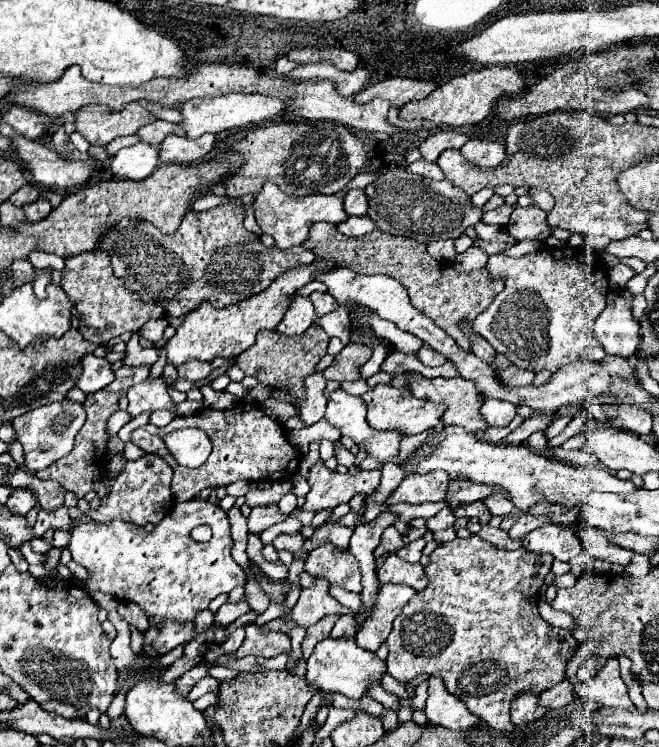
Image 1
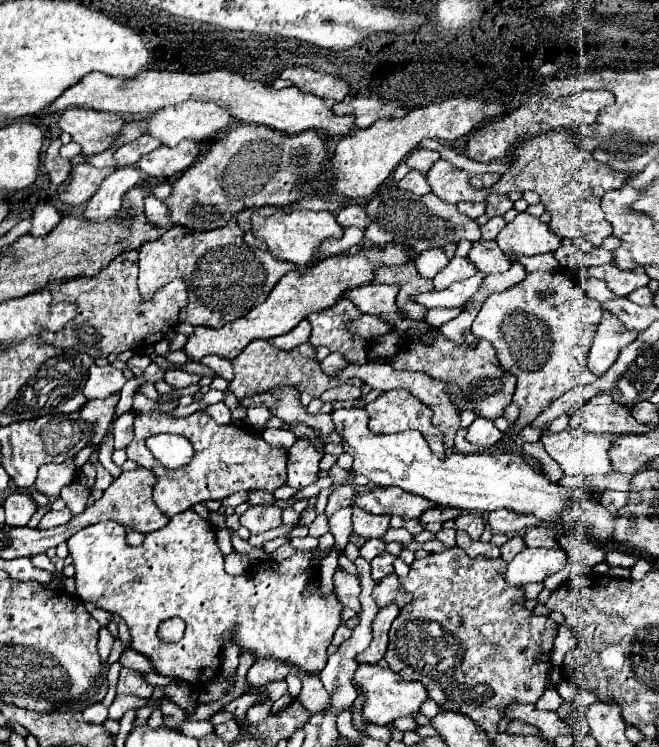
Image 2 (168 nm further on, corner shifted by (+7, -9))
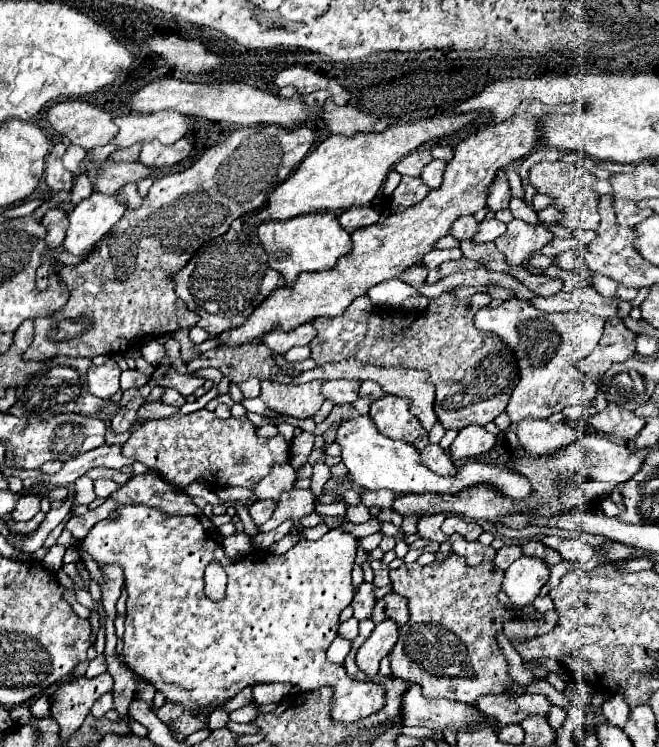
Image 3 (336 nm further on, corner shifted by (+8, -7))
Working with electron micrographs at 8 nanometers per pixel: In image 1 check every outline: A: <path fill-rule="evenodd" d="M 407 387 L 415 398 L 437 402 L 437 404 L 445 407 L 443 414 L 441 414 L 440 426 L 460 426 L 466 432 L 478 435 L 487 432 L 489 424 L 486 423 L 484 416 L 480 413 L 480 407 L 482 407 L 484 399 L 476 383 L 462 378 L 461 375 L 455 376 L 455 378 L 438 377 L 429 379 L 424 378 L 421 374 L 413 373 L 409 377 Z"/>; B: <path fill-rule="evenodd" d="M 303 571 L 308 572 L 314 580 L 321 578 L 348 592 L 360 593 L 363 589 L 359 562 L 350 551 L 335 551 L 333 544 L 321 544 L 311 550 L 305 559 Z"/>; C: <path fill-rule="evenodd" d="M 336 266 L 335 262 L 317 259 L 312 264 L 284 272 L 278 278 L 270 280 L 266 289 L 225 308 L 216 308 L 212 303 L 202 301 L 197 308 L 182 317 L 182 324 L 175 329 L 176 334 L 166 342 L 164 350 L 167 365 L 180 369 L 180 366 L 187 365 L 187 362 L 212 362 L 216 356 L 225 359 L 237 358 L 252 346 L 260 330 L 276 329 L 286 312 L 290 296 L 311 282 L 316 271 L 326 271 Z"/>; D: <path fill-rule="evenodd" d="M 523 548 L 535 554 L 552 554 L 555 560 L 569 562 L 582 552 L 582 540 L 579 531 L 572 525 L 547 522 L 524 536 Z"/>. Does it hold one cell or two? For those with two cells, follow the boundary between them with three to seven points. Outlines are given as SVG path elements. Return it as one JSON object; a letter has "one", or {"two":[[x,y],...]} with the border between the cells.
{"A":"one","B":"one","C":"one","D":"one"}

